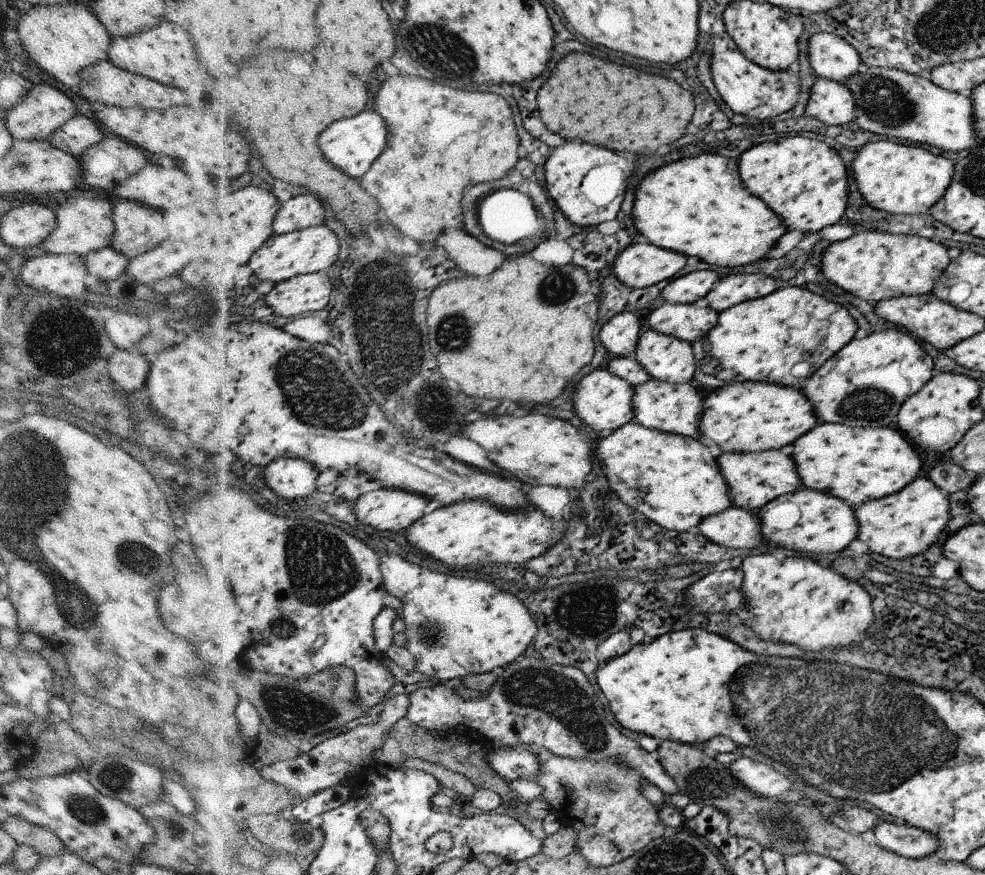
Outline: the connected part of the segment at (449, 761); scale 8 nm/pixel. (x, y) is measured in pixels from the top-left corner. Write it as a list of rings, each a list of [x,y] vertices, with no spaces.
[[[404,717],[386,736],[382,743],[382,750],[378,752],[378,760],[385,765],[396,768],[404,767],[406,760],[410,758],[422,758],[430,762],[438,762],[442,766],[448,766],[456,772],[462,772],[480,789],[490,789],[499,793],[500,796],[512,796],[508,787],[508,781],[503,779],[497,772],[488,766],[485,754],[488,752],[481,743],[470,743],[462,736],[439,737],[437,732],[429,731],[426,727],[416,724],[410,717]]]

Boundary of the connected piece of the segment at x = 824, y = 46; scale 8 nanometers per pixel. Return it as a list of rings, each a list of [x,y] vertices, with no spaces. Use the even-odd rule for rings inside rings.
[[[817,32],[806,36],[808,58],[818,79],[838,81],[846,85],[847,80],[858,72],[862,62],[859,52],[836,33]]]

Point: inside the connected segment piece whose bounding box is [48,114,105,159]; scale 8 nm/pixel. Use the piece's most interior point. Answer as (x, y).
(78, 134)

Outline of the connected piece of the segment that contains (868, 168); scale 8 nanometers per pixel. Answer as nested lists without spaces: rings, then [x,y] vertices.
[[[884,138],[873,143],[866,143],[856,152],[852,161],[852,172],[857,189],[870,207],[889,213],[903,215],[928,214],[929,208],[943,198],[949,184],[953,182],[954,166],[944,156],[932,154],[926,148],[896,144],[892,139]]]

